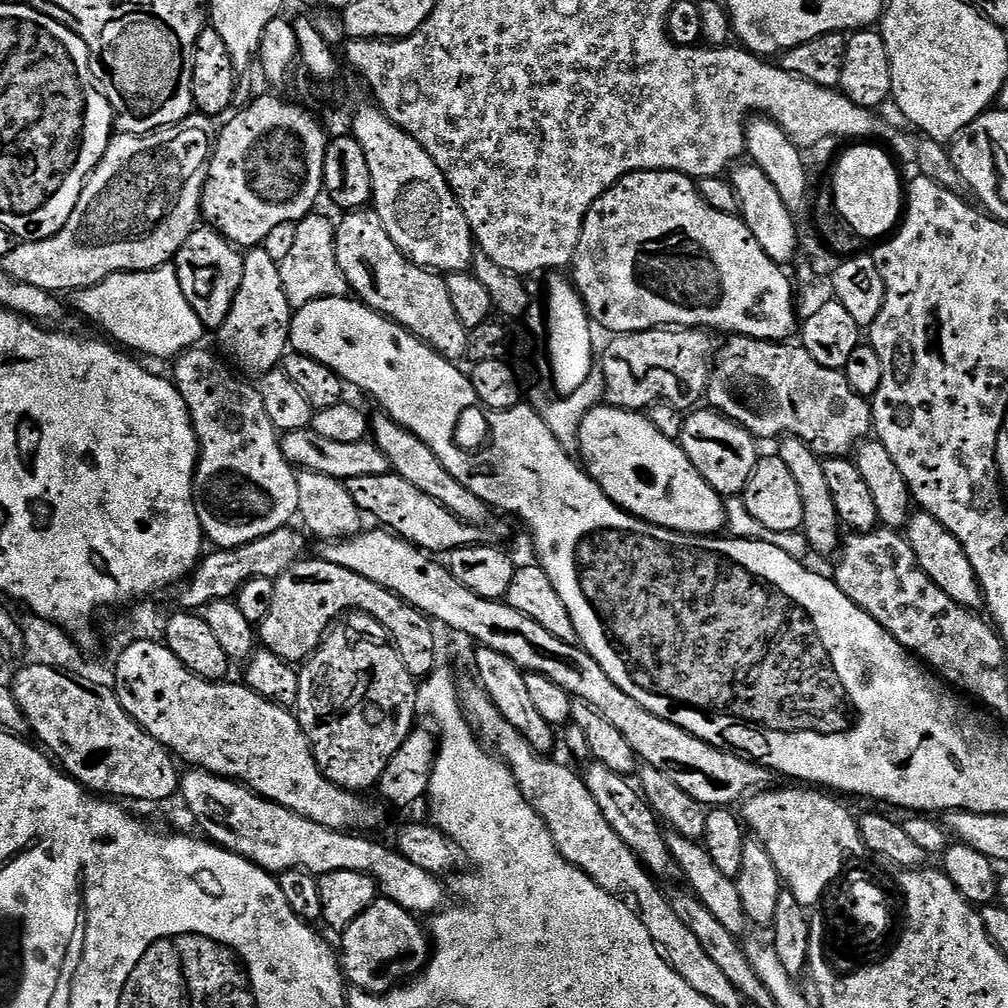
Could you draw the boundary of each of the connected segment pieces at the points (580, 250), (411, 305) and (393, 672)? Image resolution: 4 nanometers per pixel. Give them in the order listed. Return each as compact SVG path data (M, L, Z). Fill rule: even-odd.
M632 172L629 176L624 176L610 190L603 192L594 202L594 206L590 206L590 210L584 215L584 225L582 226L582 234L578 238L578 246L576 253L570 265L570 276L576 286L576 291L584 298L584 305L588 307L588 315L592 317L597 325L600 324L608 331L608 334L623 334L626 332L648 332L652 328L663 328L665 326L675 326L677 329L694 328L697 330L711 329L711 324L716 328L721 328L722 331L728 332L724 334L735 334L737 336L749 336L755 340L774 340L784 342L789 339L788 336L792 331L797 331L798 320L796 324L796 296L792 293L792 284L788 281L788 276L781 265L776 264L768 257L766 250L762 250L762 246L758 246L758 238L754 238L754 234L744 225L743 219L739 215L731 216L730 214L722 214L718 210L714 210L708 205L703 198L700 197L700 189L697 181L691 176L684 176L681 172Z
M352 210L341 216L344 217L336 224L336 257L349 289L381 316L388 317L419 340L423 340L439 356L453 362L460 362L460 359L463 361L468 354L469 329L464 328L462 322L458 322L458 313L450 302L444 276L422 268L408 259L402 249L392 241L390 234L386 234L386 226L382 226L375 210Z
M336 626L331 629L326 642L321 644L316 649L314 655L309 656L303 667L299 669L300 689L298 690L298 698L294 705L294 715L300 722L300 728L308 735L308 740L312 744L312 753L316 759L316 765L320 767L321 774L330 782L334 782L348 792L364 794L367 793L367 788L375 789L379 785L380 779L382 778L382 770L386 770L390 758L394 758L394 754L400 749L402 742L406 742L406 738L411 734L414 725L417 723L418 680L417 677L410 674L410 670L406 666L406 662L395 644L391 642L385 642L383 644L380 640L371 640L370 637L363 636L356 628L340 627Z

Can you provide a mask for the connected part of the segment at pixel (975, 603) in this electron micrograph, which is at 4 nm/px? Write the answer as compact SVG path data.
M920 510L909 519L906 529L908 545L914 550L914 554L923 570L931 580L936 583L938 590L946 590L954 602L958 602L963 608L980 610L985 607L984 590L980 586L980 580L976 577L976 570L970 564L970 558L966 558L966 550L962 550L962 542L942 526L929 514Z

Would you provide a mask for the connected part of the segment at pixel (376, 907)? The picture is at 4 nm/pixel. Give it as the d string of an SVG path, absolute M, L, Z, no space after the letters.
M377 898L339 937L342 953L342 971L349 985L373 994L391 992L393 988L411 981L427 968L430 959L430 936L420 929L413 913L407 912L398 902Z

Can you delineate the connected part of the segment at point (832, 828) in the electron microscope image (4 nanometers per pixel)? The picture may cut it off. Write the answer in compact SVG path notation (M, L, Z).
M812 786L792 787L796 788L769 787L767 790L760 790L749 795L742 804L744 807L742 820L747 831L766 846L766 852L770 854L770 858L778 870L783 887L792 892L794 898L798 898L798 902L806 910L812 910L812 907L823 898L824 891L839 878L844 863L851 856L856 856L859 852L863 853L865 847L860 837L857 817L855 815L852 817L848 813L847 806L839 804L835 800L835 798L837 799L835 795L824 790L817 790Z

